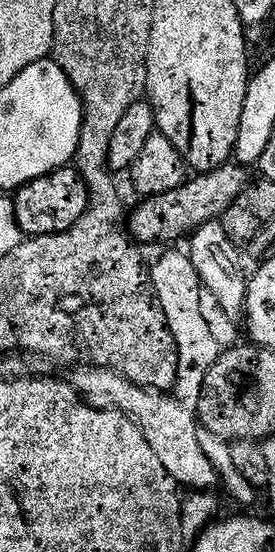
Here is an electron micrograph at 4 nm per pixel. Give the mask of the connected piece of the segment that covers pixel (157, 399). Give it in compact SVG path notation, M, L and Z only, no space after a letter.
M77 366L72 372L73 389L85 403L93 408L112 408L114 412L123 412L139 425L143 430L143 438L151 442L151 450L155 450L159 462L163 462L163 467L178 484L186 489L197 488L196 490L213 490L218 487L217 472L199 446L199 421L194 410L183 406L173 394L155 392L151 388L139 386L126 376L112 372L110 368Z

